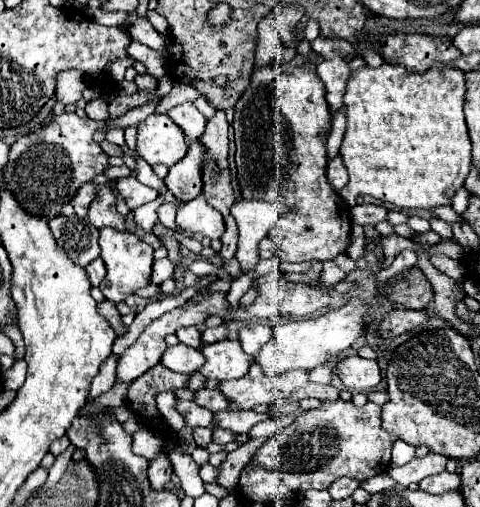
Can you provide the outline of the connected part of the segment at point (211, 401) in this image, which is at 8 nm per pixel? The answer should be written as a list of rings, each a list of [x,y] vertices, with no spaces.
[[[201,387],[201,389],[195,391],[193,401],[195,401],[197,405],[213,411],[213,413],[223,411],[223,409],[233,409],[233,407],[229,405],[229,401],[225,401],[225,397],[221,397],[221,391],[219,391],[219,389],[205,389],[205,387]]]

